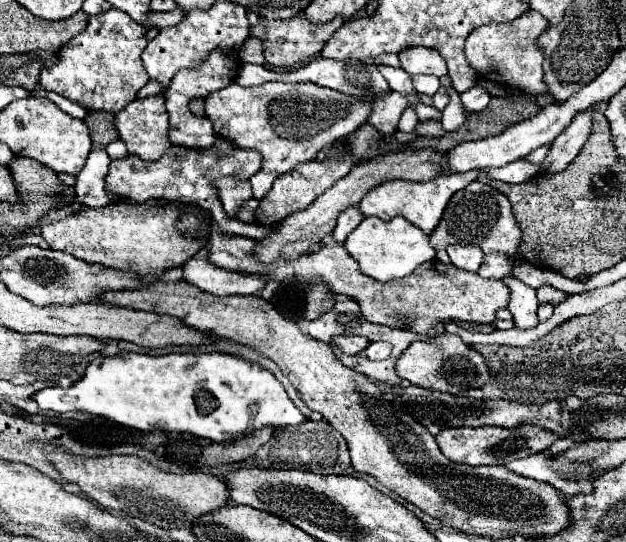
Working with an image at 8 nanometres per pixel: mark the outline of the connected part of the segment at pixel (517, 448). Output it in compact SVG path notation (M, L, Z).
M536 424L530 426L516 426L516 428L500 428L500 426L478 426L478 428L446 428L436 436L436 442L444 454L448 454L454 462L464 462L470 466L480 464L504 464L518 458L526 458L530 454L546 452L554 442L558 440L558 434L548 432Z

